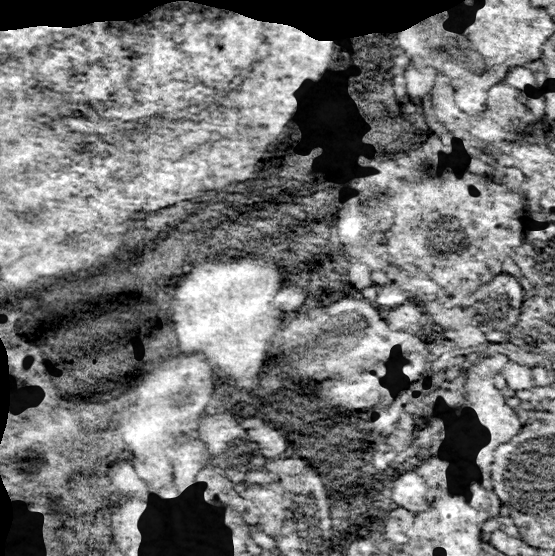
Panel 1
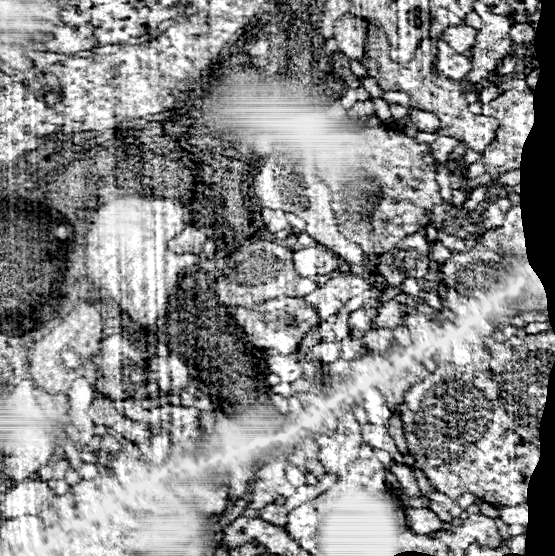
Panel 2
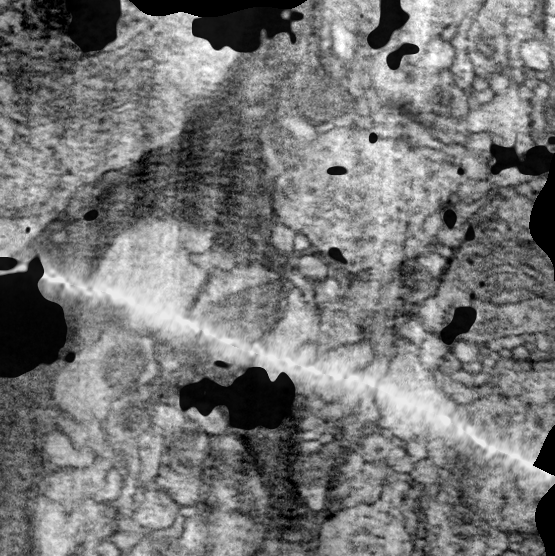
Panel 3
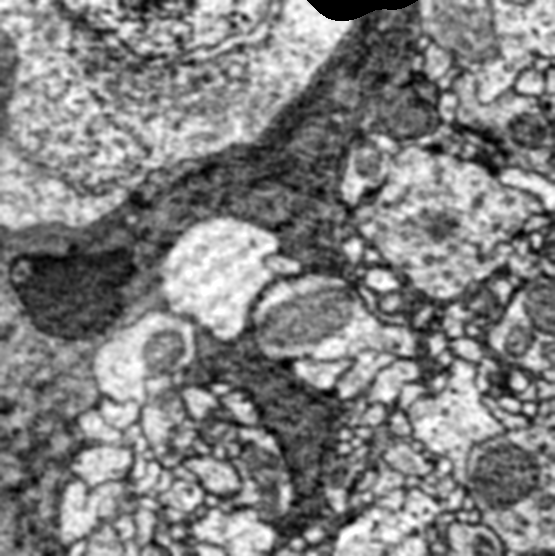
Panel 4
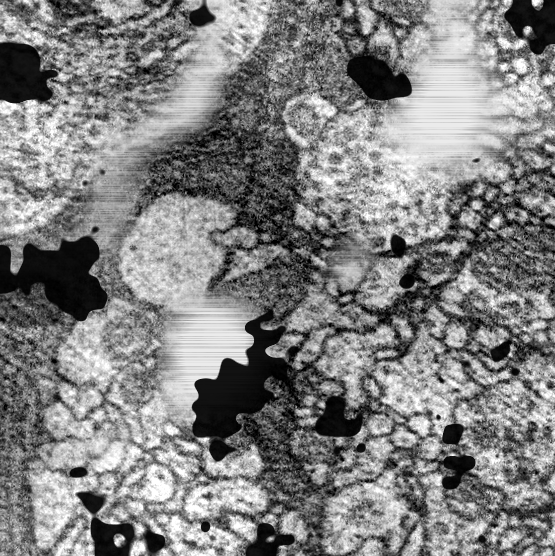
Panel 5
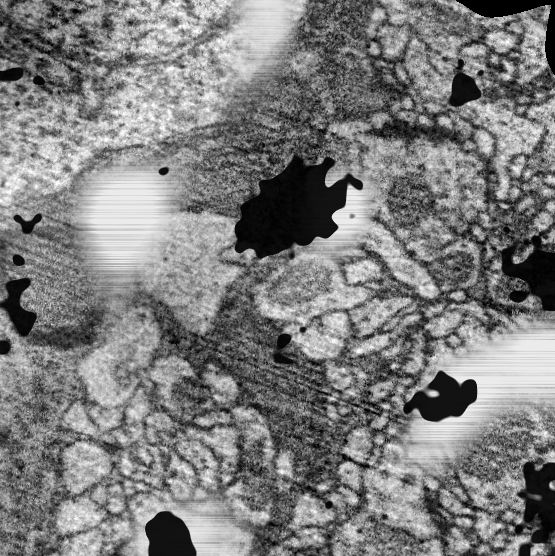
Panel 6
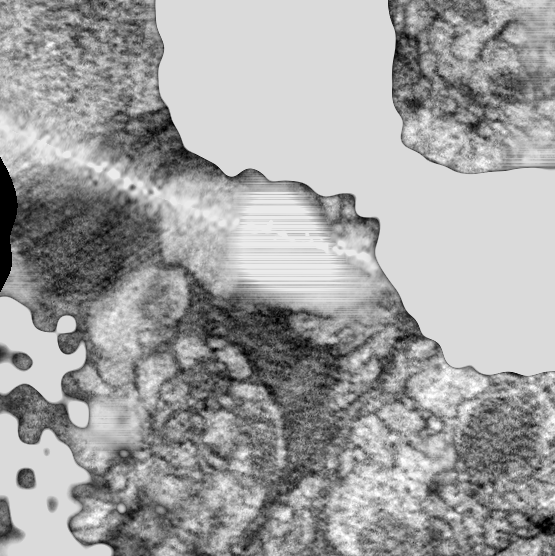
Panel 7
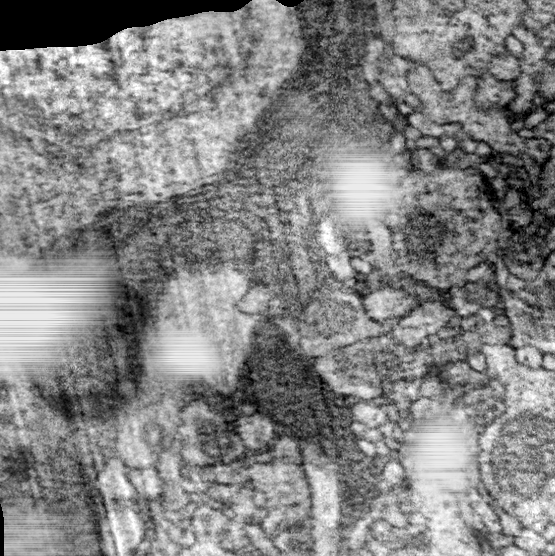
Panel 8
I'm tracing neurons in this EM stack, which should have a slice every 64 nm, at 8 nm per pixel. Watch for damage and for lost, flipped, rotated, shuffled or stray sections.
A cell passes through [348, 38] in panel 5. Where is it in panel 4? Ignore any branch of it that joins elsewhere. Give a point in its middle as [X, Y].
[428, 92]

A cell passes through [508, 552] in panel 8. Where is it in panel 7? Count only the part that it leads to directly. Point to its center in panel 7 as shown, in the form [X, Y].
[447, 549]

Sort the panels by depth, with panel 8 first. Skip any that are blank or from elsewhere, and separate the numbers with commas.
8, 2, 6, 1, 7, 4, 3, 5

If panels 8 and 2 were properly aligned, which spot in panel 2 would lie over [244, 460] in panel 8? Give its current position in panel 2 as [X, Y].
[155, 399]

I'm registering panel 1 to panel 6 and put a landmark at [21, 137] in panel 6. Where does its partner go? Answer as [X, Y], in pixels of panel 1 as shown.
[54, 205]

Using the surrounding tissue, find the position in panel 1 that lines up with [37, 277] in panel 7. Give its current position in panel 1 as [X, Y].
[59, 383]

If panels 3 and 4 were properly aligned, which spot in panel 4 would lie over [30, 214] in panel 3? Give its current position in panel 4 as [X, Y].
[105, 192]

